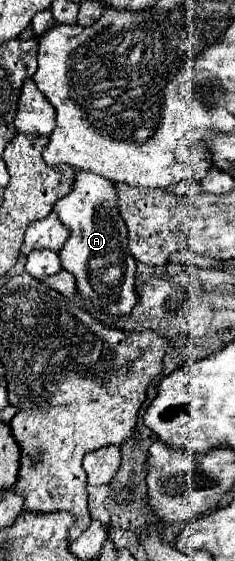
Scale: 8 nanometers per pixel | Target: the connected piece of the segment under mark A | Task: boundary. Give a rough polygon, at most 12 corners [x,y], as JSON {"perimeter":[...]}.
{"perimeter":[[80,169],[58,255],[104,313],[138,301],[114,183]]}

